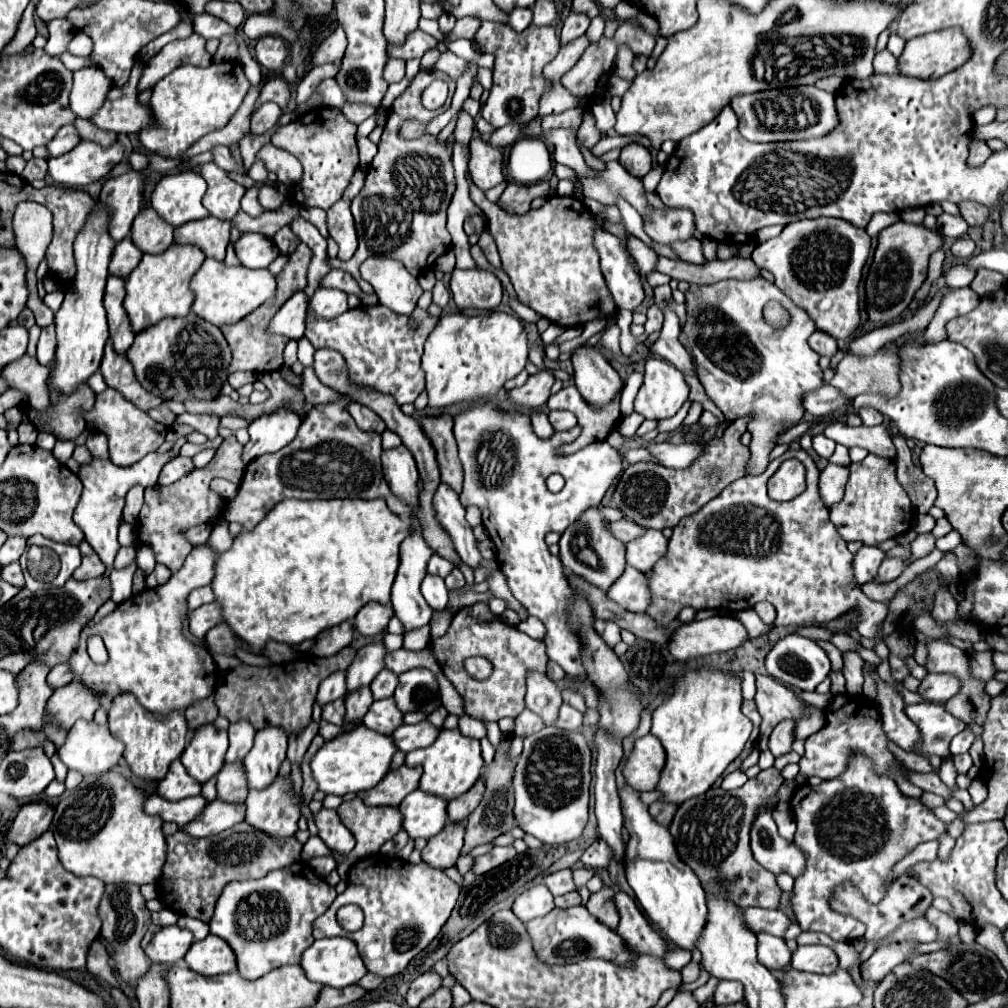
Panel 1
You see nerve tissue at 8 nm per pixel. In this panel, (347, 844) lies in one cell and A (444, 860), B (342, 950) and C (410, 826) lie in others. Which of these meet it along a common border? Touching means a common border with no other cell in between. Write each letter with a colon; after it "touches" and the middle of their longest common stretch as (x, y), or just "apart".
A: apart
B: apart
C: apart

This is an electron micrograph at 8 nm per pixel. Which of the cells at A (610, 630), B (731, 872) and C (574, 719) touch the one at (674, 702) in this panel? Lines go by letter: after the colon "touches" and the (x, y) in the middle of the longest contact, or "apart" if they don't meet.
A: apart
B: touches (696, 796)
C: apart

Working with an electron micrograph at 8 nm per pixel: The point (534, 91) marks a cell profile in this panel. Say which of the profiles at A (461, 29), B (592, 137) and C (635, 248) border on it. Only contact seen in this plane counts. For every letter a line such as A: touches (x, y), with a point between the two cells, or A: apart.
A: touches (476, 30)
B: apart
C: apart

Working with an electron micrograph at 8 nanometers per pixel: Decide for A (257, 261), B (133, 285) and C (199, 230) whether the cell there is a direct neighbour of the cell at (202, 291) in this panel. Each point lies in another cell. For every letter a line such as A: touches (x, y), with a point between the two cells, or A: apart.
A: touches (253, 268)
B: touches (190, 288)
C: touches (214, 258)

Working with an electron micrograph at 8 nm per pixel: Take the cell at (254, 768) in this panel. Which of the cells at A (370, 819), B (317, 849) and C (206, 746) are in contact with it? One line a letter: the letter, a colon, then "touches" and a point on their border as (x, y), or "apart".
A: apart
B: apart
C: apart

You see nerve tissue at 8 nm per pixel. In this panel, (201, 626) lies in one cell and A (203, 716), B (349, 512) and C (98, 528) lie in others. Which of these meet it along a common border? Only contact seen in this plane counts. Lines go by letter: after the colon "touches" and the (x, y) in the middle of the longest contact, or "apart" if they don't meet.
A: apart
B: touches (222, 609)
C: apart

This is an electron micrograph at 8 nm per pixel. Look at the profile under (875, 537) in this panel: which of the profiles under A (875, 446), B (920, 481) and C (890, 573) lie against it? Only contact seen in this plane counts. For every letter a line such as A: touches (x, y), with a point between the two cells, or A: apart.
A: touches (881, 456)
B: touches (903, 486)
C: apart

